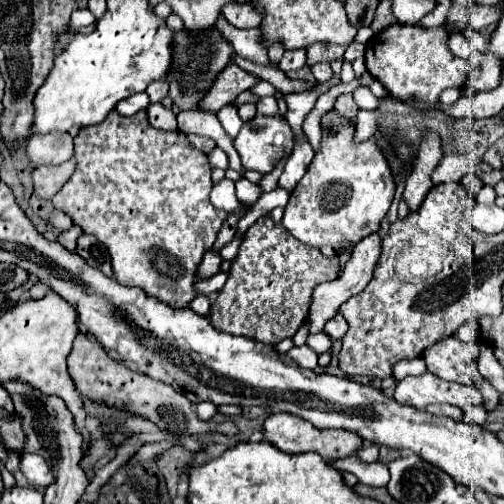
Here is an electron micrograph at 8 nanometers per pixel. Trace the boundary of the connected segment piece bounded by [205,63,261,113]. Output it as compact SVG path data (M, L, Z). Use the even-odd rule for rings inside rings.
M237 63L227 65L221 71L221 77L217 77L213 89L209 89L209 97L205 97L205 111L217 113L221 107L235 101L235 97L253 85L257 85L261 79L245 69L241 69Z

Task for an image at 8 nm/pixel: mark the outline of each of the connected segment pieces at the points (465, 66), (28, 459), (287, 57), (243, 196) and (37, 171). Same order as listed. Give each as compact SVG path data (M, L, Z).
M393 23L369 39L365 51L367 71L387 89L387 93L399 101L419 99L429 109L435 109L439 95L445 89L457 87L463 89L471 77L477 77L479 71L469 65L469 61L459 59L451 53L447 41L451 31L445 25L421 27L421 25L403 25Z
M27 453L21 457L21 473L33 487L47 487L53 483L53 473L47 461L37 453Z
M287 49L283 59L279 61L279 67L281 71L295 71L295 69L301 69L305 65L307 57L305 57L305 49Z
M239 179L237 183L235 183L235 187L237 187L237 199L241 201L241 203L245 203L247 207L253 207L255 203L257 203L257 199L263 195L263 189L257 185L257 183L251 183L249 179Z
M69 159L61 165L45 165L33 169L33 189L35 195L43 201L51 201L55 193L65 185L65 181L71 177L75 169L75 161Z

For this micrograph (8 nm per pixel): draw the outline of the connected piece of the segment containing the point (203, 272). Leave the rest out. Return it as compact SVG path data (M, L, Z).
M209 251L209 253L203 257L201 265L197 267L197 277L199 277L199 279L209 279L209 277L213 277L213 275L219 271L219 265L221 265L219 253Z

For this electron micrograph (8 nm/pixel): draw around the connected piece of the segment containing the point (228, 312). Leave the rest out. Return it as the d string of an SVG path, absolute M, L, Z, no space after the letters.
M269 217L257 219L245 233L237 257L231 261L231 271L227 277L227 283L219 291L219 297L211 303L209 321L217 331L233 333L233 335L245 335L253 337L261 343L275 345L277 341L283 341L287 337L293 337L295 331L303 325L313 289L329 279L335 279L339 275L339 259L327 259L319 253L319 249L313 249L309 245L301 245L291 233L285 233L285 227L281 223L273 223Z

